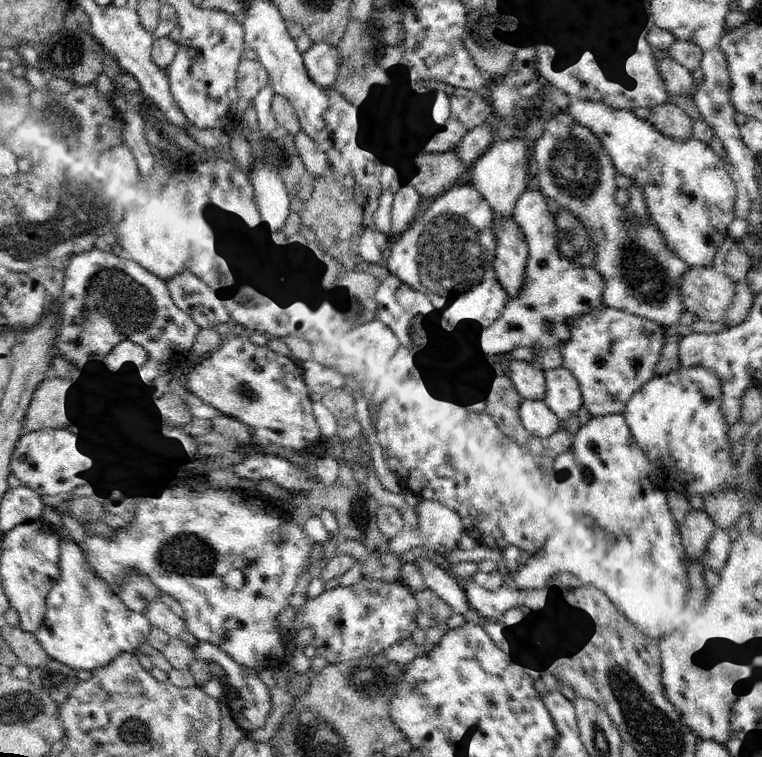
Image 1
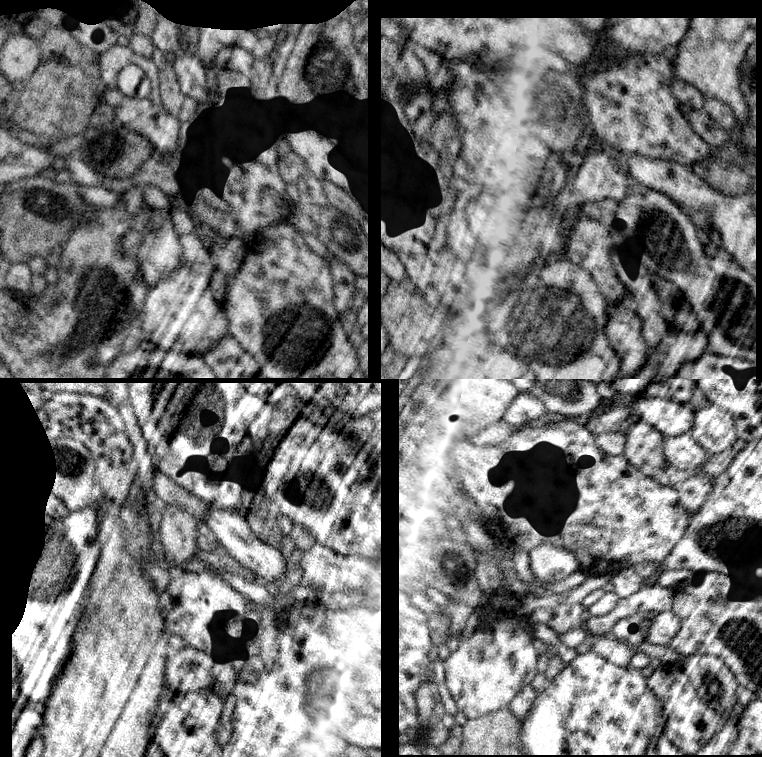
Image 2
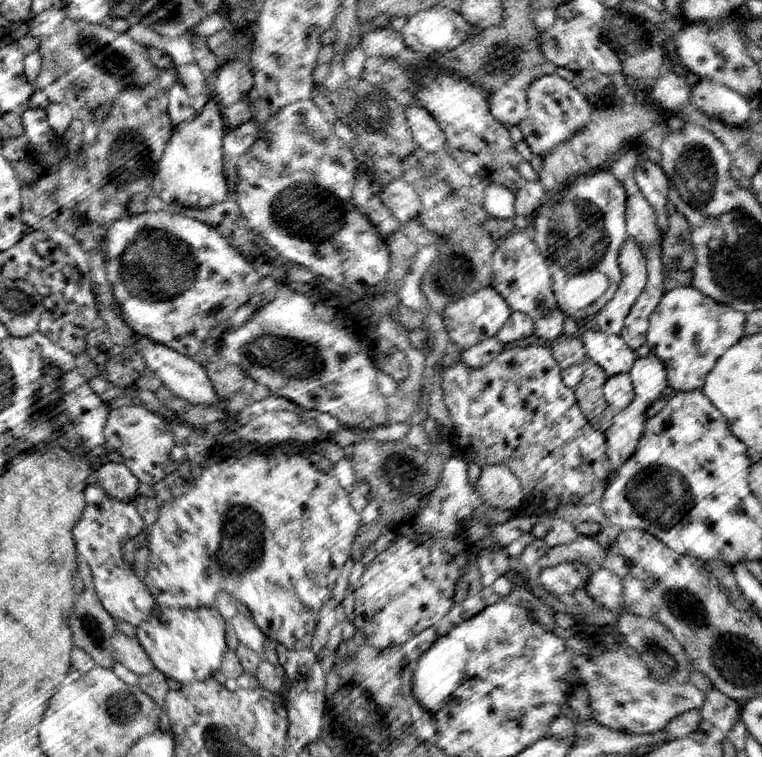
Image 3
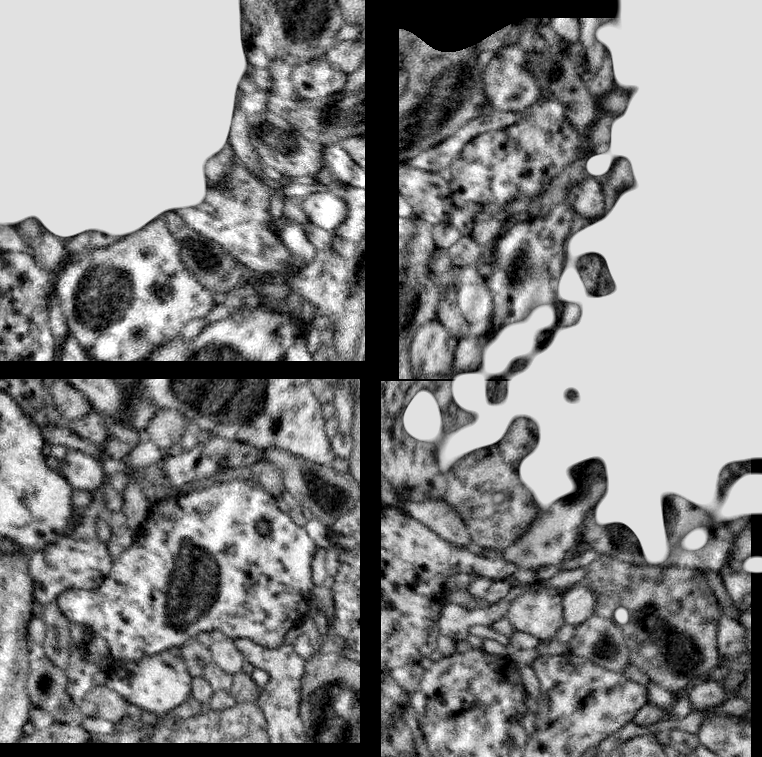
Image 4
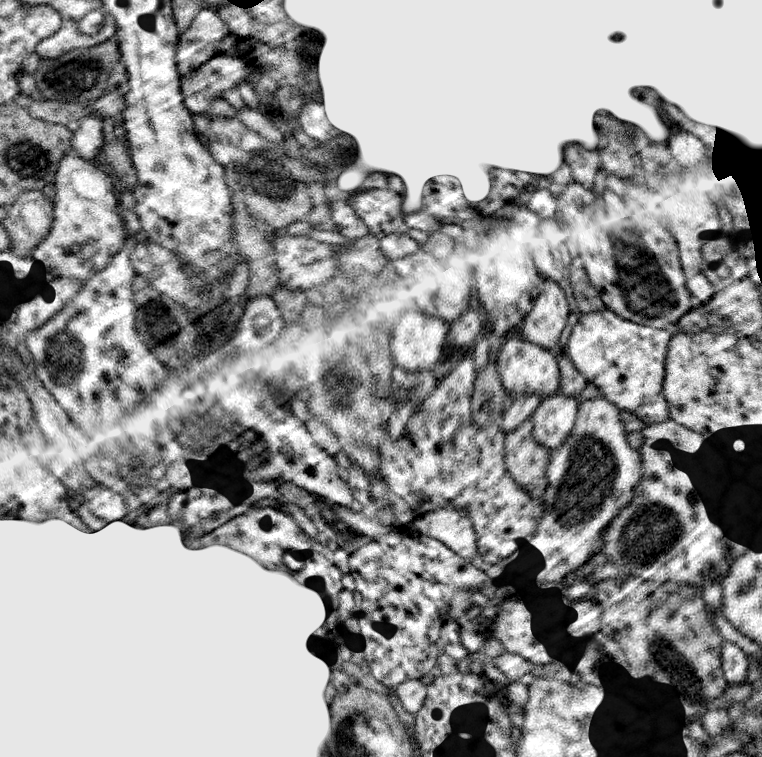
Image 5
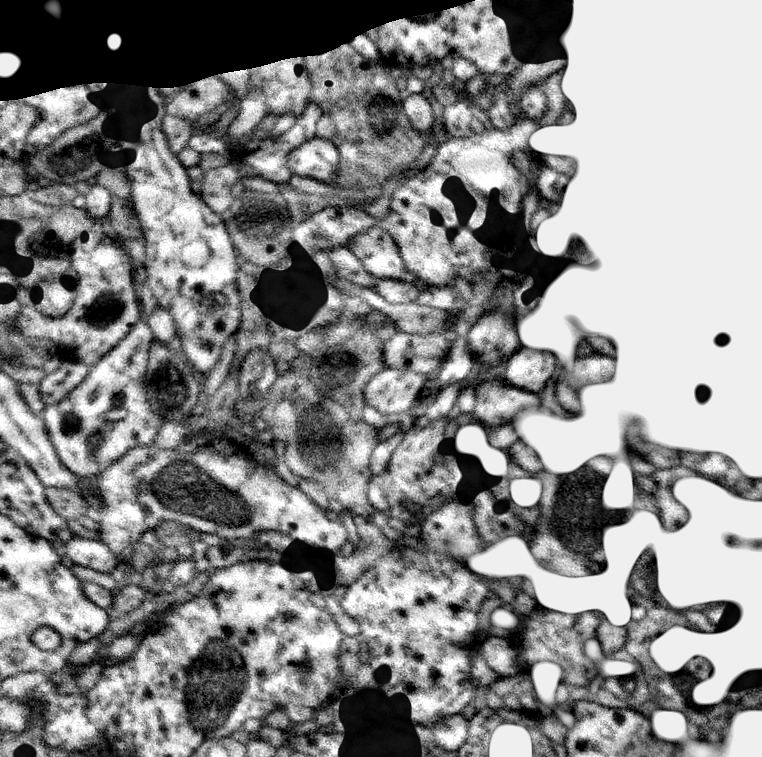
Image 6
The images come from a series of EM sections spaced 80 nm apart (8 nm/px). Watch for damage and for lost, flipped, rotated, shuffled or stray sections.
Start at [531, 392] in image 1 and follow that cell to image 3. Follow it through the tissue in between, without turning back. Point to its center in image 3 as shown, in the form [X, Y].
[609, 350]

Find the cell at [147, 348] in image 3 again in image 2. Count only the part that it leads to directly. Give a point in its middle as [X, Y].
[233, 531]

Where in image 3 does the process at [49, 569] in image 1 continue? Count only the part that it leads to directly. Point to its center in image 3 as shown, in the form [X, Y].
[121, 592]

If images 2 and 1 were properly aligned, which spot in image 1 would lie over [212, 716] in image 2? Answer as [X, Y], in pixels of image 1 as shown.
[41, 545]

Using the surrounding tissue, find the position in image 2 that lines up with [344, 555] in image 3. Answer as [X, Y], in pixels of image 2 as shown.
[426, 647]

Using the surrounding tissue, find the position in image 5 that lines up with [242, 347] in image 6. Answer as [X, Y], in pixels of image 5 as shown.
[244, 302]

